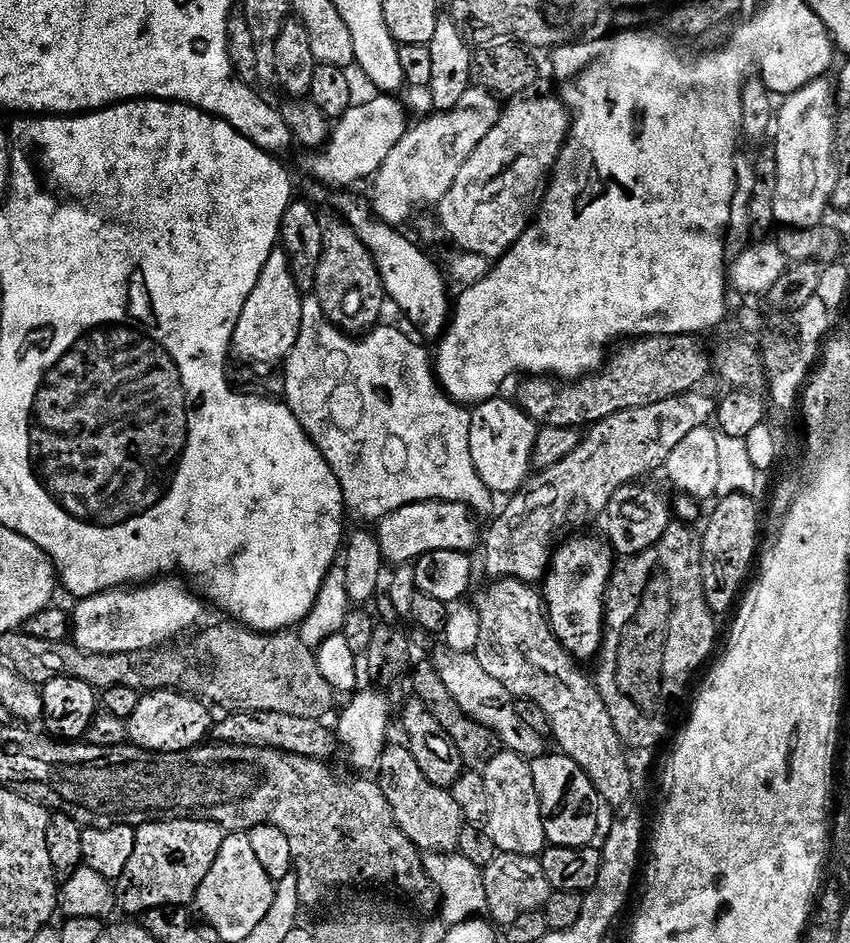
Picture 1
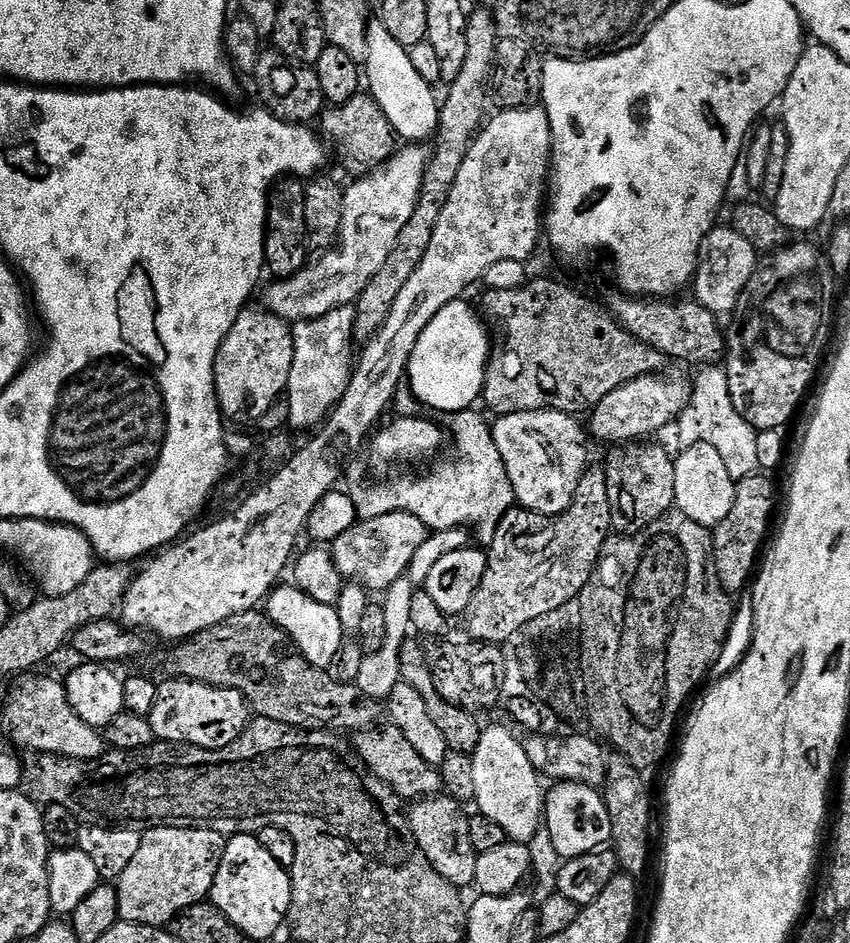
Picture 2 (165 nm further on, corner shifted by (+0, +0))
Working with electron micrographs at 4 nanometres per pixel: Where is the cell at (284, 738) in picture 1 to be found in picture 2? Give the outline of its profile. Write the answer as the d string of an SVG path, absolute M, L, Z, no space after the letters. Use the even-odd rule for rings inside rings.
M391 726L365 728L364 731L355 733L354 752L358 760L360 756L361 762L359 761L359 763L371 775L379 778L383 784L388 784L390 790L394 790L401 801L415 802L429 796L441 795L442 781L439 771L433 765L427 764L415 752L414 746L410 746L410 742L403 736L402 730Z

